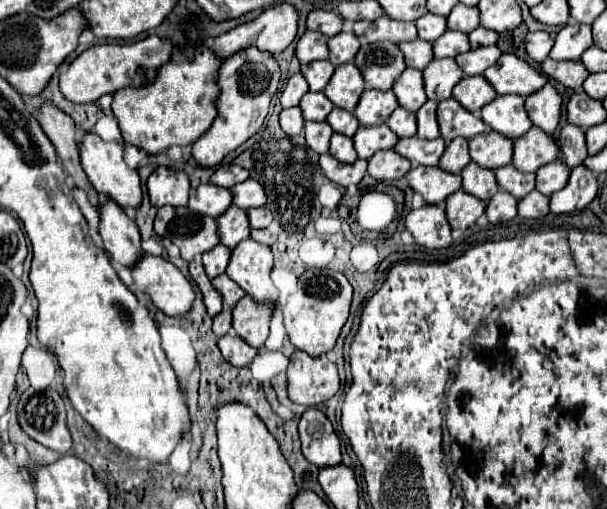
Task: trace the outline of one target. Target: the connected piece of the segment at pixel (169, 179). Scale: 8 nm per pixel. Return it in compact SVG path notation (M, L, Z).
M157 167L147 179L147 189L153 207L183 207L189 199L189 177L183 171Z

